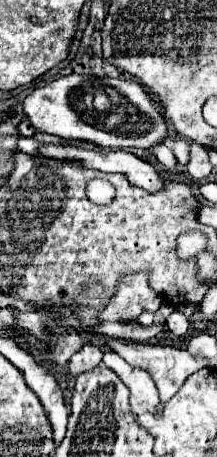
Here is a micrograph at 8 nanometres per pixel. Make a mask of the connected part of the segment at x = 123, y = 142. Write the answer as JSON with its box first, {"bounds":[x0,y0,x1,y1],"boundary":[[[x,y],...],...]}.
{"bounds":[23,74,169,148],"boundary":[[[69,74],[63,78],[53,80],[51,84],[45,84],[41,88],[35,88],[23,102],[25,116],[29,118],[31,126],[37,132],[55,134],[63,140],[87,140],[93,144],[99,144],[103,148],[151,148],[163,138],[167,138],[169,128],[163,120],[163,114],[159,106],[153,102],[151,96],[141,88],[135,80],[123,80],[123,78],[91,78],[91,76],[79,76]]]}

